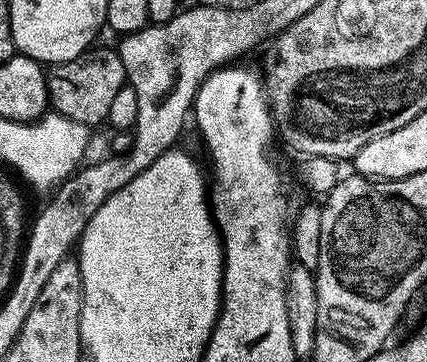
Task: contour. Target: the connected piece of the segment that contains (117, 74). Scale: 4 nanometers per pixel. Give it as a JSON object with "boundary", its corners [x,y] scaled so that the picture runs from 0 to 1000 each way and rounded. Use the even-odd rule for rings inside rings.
{"boundary":[[[220,127],[206,144],[185,149],[185,160],[166,160],[166,171],[122,180],[112,191],[105,224],[115,240],[122,307],[201,348],[237,340],[244,345],[253,334],[260,279],[297,232],[283,152],[262,130],[234,127]]]}

